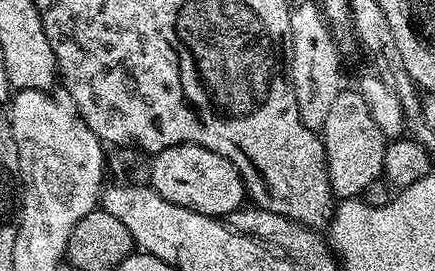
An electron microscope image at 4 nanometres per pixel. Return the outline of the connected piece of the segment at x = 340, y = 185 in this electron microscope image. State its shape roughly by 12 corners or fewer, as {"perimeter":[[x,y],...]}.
{"perimeter":[[357,89],[337,93],[321,128],[331,194],[381,178],[389,139]]}

